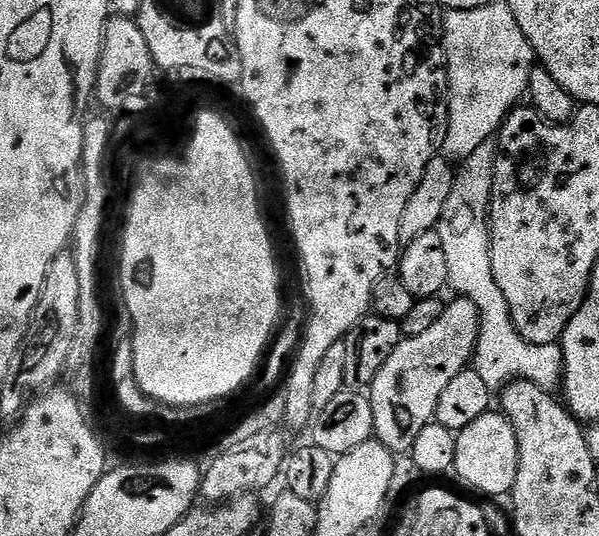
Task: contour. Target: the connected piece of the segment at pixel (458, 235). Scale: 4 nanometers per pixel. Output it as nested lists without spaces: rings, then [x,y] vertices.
[[[492,143],[479,146],[475,154],[460,161],[456,169],[447,206],[435,231],[443,238],[443,251],[447,257],[449,288],[460,299],[475,302],[479,310],[479,334],[471,361],[472,371],[487,382],[491,390],[504,389],[513,380],[535,382],[545,392],[556,393],[563,384],[565,363],[560,343],[536,344],[526,342],[515,330],[509,317],[509,307],[503,298],[503,290],[497,288],[491,266],[489,245],[489,199],[493,193],[493,171],[497,153]]]

